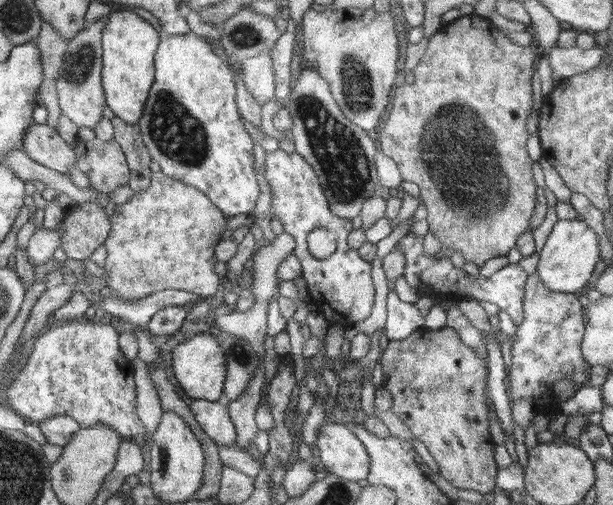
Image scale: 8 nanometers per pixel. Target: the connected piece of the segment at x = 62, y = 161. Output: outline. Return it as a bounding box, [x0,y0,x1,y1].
[22,124,76,176]

